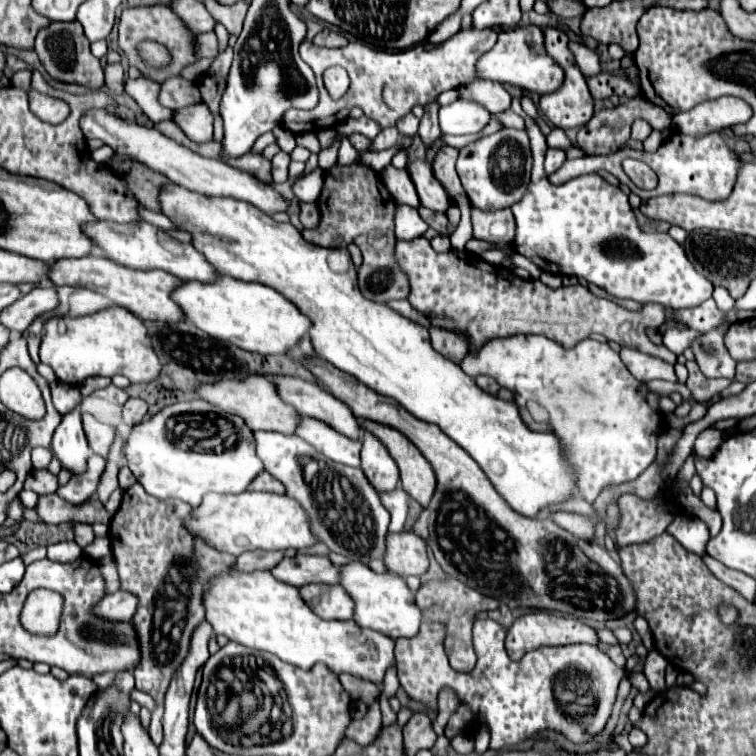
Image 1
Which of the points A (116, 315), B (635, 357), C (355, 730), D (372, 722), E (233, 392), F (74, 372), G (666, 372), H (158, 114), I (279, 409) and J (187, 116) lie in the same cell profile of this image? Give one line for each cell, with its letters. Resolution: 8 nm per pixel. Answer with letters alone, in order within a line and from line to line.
A F
B G
C D
E I
H
J

